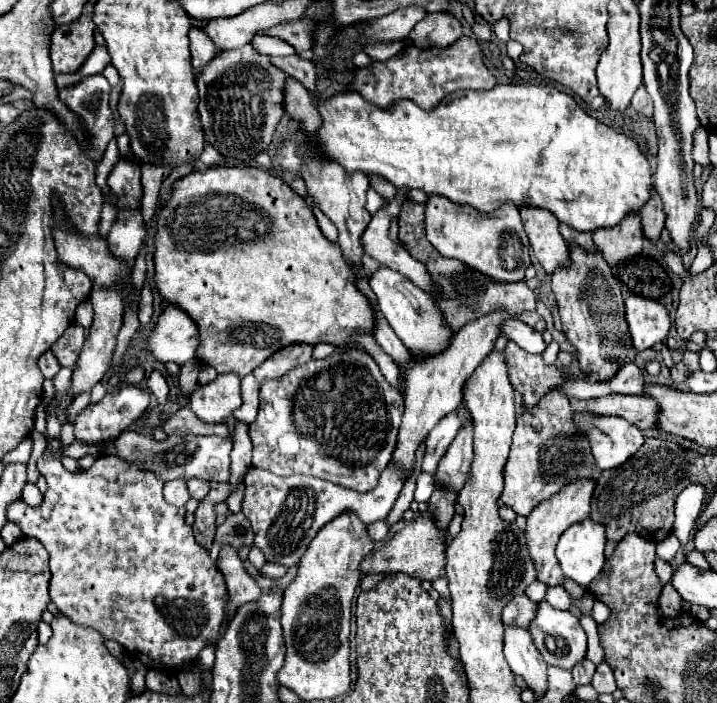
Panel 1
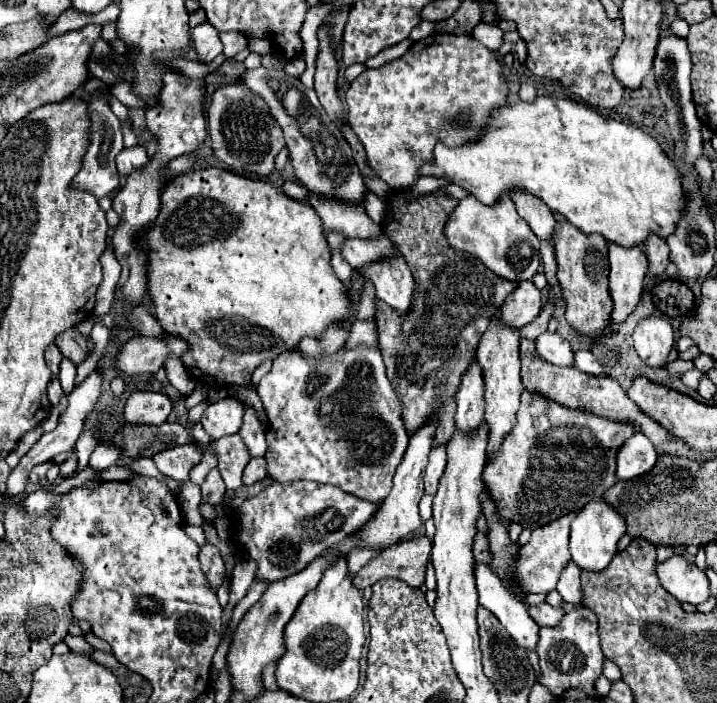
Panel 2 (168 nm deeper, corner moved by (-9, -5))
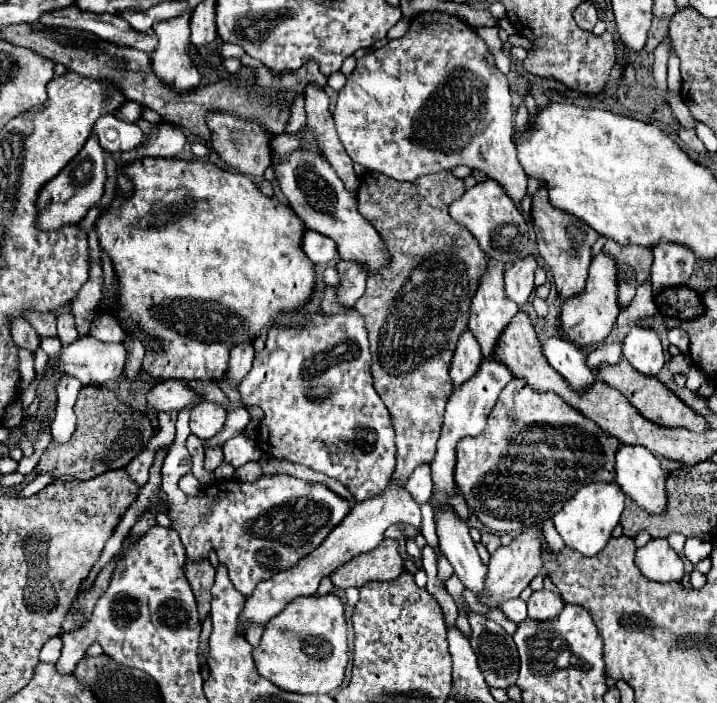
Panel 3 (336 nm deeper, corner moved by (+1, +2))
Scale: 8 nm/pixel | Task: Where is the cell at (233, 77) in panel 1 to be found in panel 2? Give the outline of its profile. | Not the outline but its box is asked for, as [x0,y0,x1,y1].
[207,85,285,177]

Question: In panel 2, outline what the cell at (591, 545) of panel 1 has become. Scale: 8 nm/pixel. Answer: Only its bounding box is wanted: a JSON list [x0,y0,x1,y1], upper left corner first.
[569,499,625,571]

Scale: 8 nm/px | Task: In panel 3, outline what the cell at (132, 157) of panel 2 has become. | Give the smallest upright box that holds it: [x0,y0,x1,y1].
[93,114,143,154]

